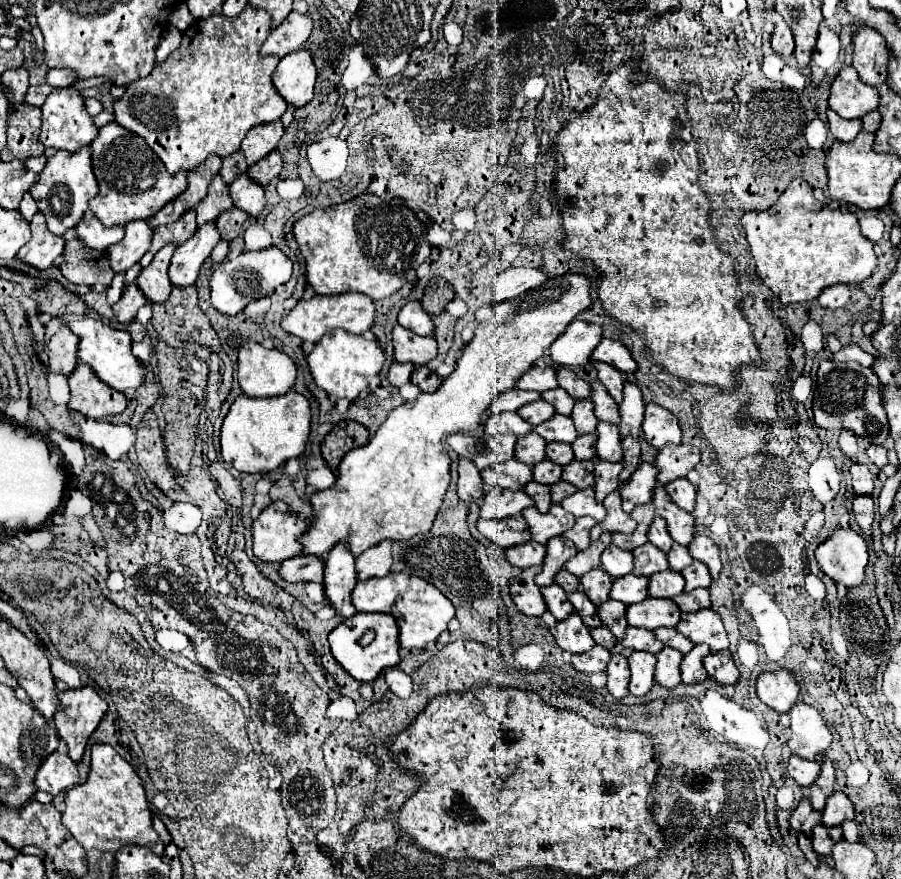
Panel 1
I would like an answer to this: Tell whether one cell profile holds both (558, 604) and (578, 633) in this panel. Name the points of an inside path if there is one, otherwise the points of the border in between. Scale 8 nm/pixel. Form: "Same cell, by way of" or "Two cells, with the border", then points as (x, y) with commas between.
Two cells, with the border (558, 621), (568, 618), (575, 611)

